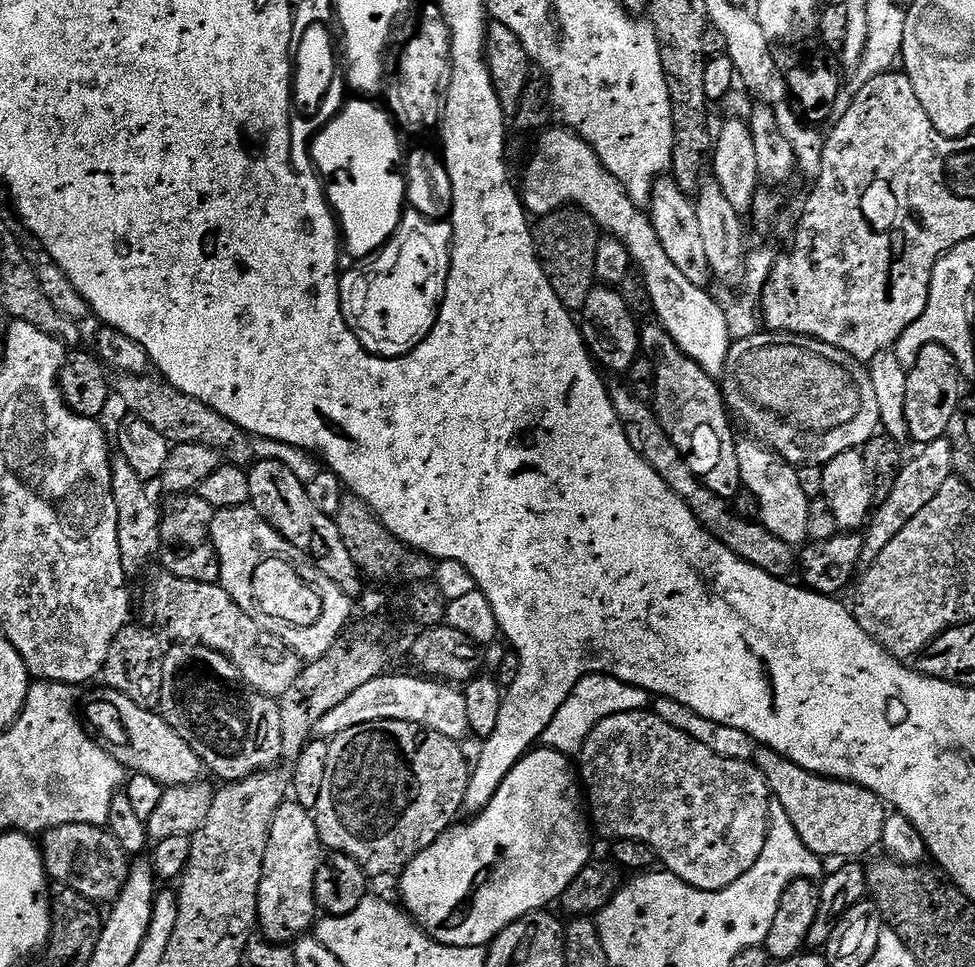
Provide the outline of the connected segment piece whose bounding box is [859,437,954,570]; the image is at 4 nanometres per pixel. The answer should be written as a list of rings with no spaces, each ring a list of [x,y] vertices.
[[[947,437],[923,445],[920,454],[910,462],[905,461],[895,478],[894,486],[890,489],[887,498],[882,500],[871,513],[863,529],[863,546],[859,558],[859,569],[866,569],[873,565],[882,552],[893,541],[906,522],[914,518],[942,490],[942,485],[954,474],[953,454]]]

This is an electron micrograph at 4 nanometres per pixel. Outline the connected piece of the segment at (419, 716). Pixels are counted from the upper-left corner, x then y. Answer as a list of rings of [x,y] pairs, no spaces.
[[[385,674],[366,682],[366,686],[354,690],[346,702],[334,706],[322,722],[318,722],[315,735],[320,738],[331,738],[350,730],[354,726],[362,726],[366,722],[382,722],[397,720],[398,722],[414,722],[418,726],[426,726],[430,730],[438,730],[446,738],[457,742],[469,735],[466,722],[466,698],[459,687],[435,678],[416,676],[391,676]]]

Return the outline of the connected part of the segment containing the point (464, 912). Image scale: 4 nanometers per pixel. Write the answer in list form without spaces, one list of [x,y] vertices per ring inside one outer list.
[[[540,746],[529,752],[528,755],[523,756],[510,770],[510,774],[506,774],[502,786],[498,786],[498,794],[494,794],[491,802],[481,812],[475,813],[469,820],[472,820],[469,824],[460,822],[449,828],[447,832],[443,832],[429,848],[419,852],[398,876],[398,881],[400,880],[400,896],[404,899],[404,904],[402,903],[403,911],[407,912],[420,925],[420,928],[427,936],[431,936],[432,939],[443,944],[484,948],[492,943],[492,940],[499,932],[506,930],[506,926],[510,926],[518,918],[552,906],[548,904],[555,905],[559,901],[561,894],[566,890],[566,886],[570,886],[570,882],[574,882],[574,878],[578,878],[581,870],[593,859],[592,840],[588,837],[590,820],[586,815],[585,805],[582,803],[582,788],[578,783],[573,761],[560,752],[555,752],[553,748]]]

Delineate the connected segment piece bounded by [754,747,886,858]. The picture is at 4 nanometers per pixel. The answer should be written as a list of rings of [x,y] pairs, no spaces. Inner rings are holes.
[[[761,747],[755,753],[754,763],[768,780],[769,793],[780,800],[789,813],[788,817],[794,830],[798,832],[798,838],[815,856],[860,858],[863,852],[868,852],[880,844],[886,805],[870,790],[856,784],[817,776],[815,772],[807,772],[766,747]],[[828,796],[836,796],[836,812],[824,812],[832,804]]]

